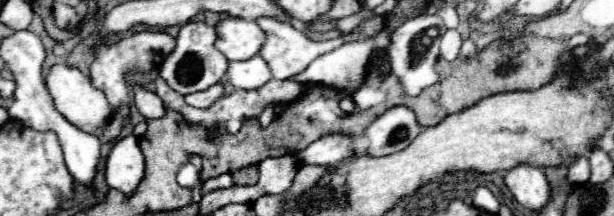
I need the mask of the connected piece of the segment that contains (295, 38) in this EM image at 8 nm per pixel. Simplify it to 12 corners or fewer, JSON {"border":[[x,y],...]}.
{"border":[[257,18],[267,34],[259,56],[273,78],[293,78],[317,56],[347,40],[347,34],[313,42],[291,24]]}

